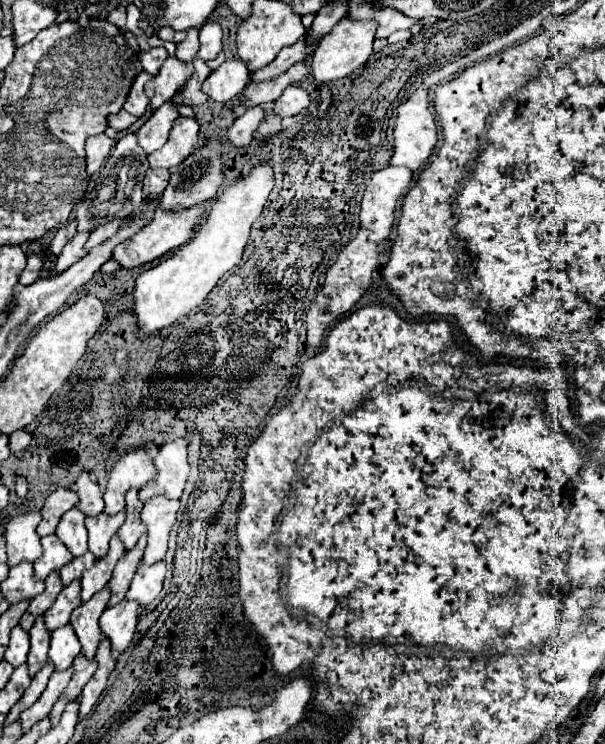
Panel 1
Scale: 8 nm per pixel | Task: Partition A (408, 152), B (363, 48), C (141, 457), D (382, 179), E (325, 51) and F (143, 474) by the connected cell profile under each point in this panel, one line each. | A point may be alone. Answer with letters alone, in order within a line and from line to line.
A
B E
C F
D

